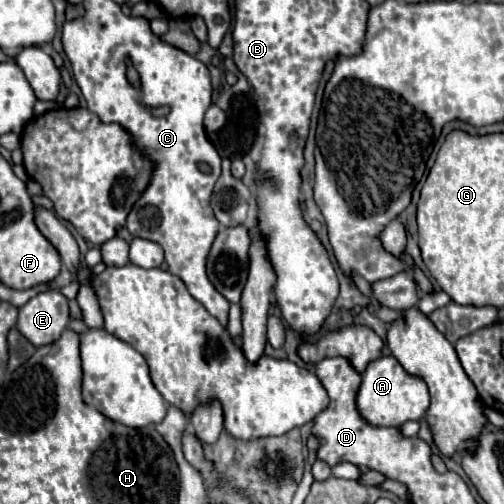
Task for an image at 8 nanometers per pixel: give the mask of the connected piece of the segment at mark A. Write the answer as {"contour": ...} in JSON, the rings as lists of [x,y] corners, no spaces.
{"contour":[[[384,356],[368,364],[366,372],[362,374],[362,384],[356,396],[356,406],[360,416],[378,428],[398,428],[408,420],[424,418],[430,406],[428,386],[422,378],[410,376],[404,372],[400,362],[394,356]]]}

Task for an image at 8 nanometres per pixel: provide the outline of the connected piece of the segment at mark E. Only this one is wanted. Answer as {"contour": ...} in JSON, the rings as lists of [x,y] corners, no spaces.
{"contour":[[[48,290],[36,294],[20,308],[16,328],[38,348],[56,342],[68,322],[68,300],[58,290]]]}

